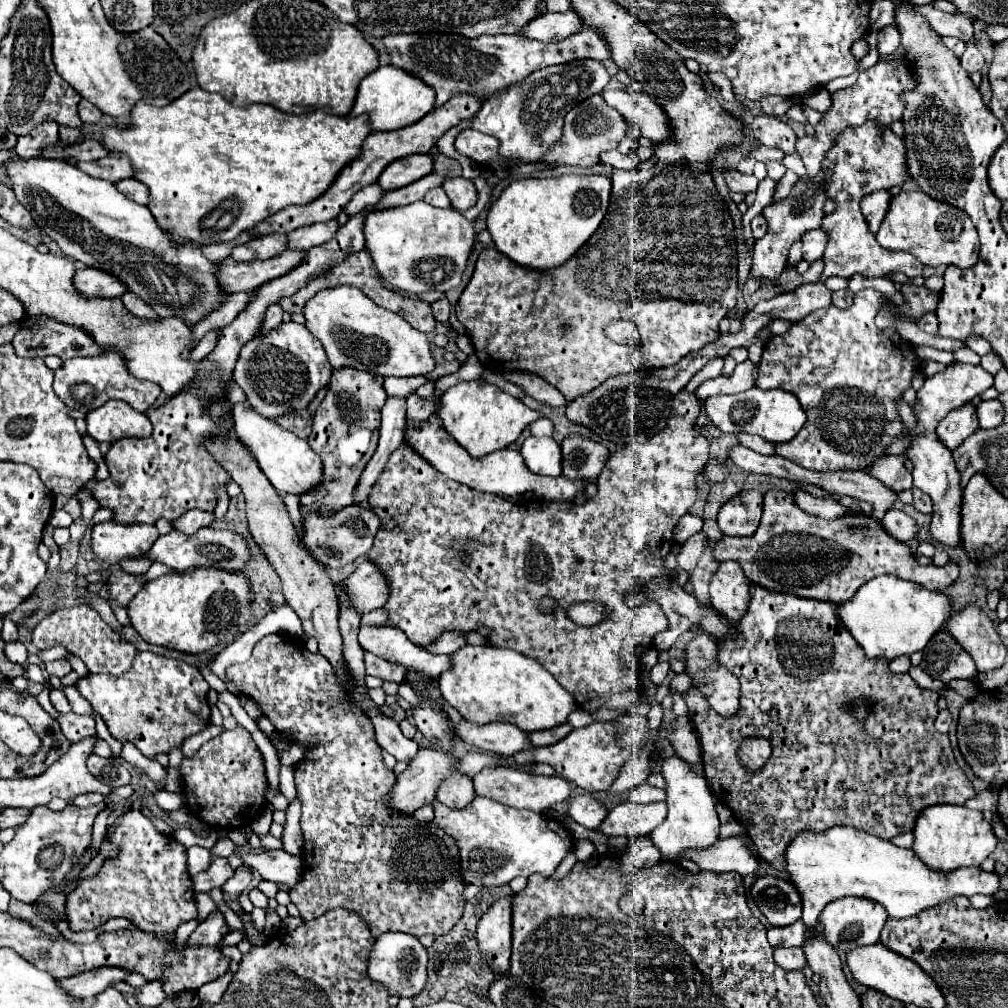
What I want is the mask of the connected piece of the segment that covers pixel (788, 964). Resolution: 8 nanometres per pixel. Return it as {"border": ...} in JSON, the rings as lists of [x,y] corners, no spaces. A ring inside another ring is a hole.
{"border":[[[778,947],[774,949],[774,961],[784,969],[802,969],[806,965],[806,955],[802,947]]]}

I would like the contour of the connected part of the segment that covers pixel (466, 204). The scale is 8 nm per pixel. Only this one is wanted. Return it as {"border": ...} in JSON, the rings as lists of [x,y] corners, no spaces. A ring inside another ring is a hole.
{"border":[[[456,177],[456,179],[448,179],[442,187],[444,187],[446,195],[450,197],[454,209],[466,211],[476,205],[476,187],[472,181],[468,181],[464,177]]]}

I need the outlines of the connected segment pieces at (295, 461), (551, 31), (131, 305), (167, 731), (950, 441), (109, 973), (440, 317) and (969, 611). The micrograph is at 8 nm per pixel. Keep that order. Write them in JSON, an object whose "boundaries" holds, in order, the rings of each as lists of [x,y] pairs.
{"boundaries":[[[[236,403],[232,407],[232,419],[234,419],[234,433],[238,441],[252,453],[262,473],[268,477],[268,481],[274,485],[274,489],[280,495],[286,495],[286,493],[302,495],[304,491],[316,487],[318,481],[322,481],[322,461],[310,449],[306,439],[294,435],[292,431],[262,417],[260,413],[256,413],[254,409],[242,403]]],[[[570,7],[564,13],[546,13],[532,19],[530,25],[526,25],[526,31],[522,31],[522,35],[528,39],[550,43],[550,41],[566,39],[582,31],[582,27],[584,27],[582,17],[578,17],[578,11]]],[[[126,291],[120,298],[125,307],[135,316],[148,320],[160,319],[160,317],[153,311],[151,306],[137,297],[135,294]]],[[[152,651],[138,653],[132,669],[126,671],[124,675],[110,677],[110,675],[90,673],[76,683],[76,689],[92,705],[92,709],[98,715],[102,715],[112,737],[116,737],[118,741],[128,737],[150,759],[154,759],[156,753],[168,753],[172,747],[182,745],[182,741],[186,737],[202,731],[210,723],[210,707],[206,701],[206,693],[210,687],[208,687],[206,679],[202,677],[200,669],[196,669],[180,659],[170,659],[170,657],[152,653]]],[[[966,403],[954,411],[950,411],[950,415],[946,415],[938,427],[936,427],[936,435],[938,439],[952,451],[954,447],[958,447],[968,435],[972,435],[978,429],[978,421],[974,415],[974,403]]],[[[98,967],[94,971],[86,971],[82,975],[58,979],[58,981],[62,983],[62,987],[66,987],[66,991],[74,991],[74,995],[92,997],[92,995],[98,995],[104,989],[112,987],[114,983],[124,981],[128,975],[130,973],[120,967]]],[[[448,299],[434,301],[434,303],[432,303],[432,311],[434,311],[436,321],[446,323],[446,321],[448,321],[448,317],[450,317],[450,303],[448,303]]],[[[968,605],[964,611],[954,613],[946,629],[954,639],[970,653],[980,673],[998,669],[1004,665],[1006,647],[1000,635],[994,631],[992,621],[976,605]]]]}

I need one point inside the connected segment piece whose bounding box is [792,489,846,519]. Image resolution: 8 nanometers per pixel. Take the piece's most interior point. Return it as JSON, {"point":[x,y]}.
{"point":[824,508]}

